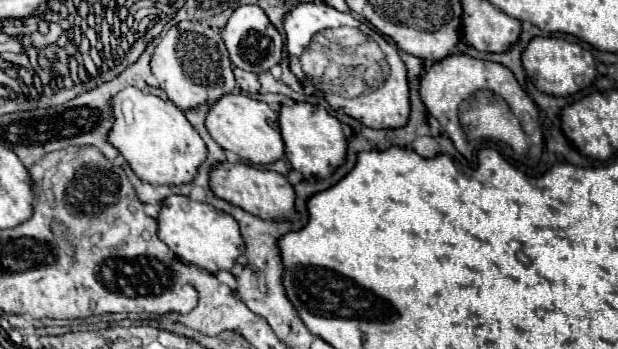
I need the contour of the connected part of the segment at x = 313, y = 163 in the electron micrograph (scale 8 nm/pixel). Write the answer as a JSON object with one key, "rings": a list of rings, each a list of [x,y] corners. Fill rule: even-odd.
{"rings":[[[293,103],[279,109],[279,127],[285,143],[287,161],[305,179],[327,179],[337,167],[343,165],[347,155],[347,139],[337,117],[329,115],[323,107],[311,103]]]}

